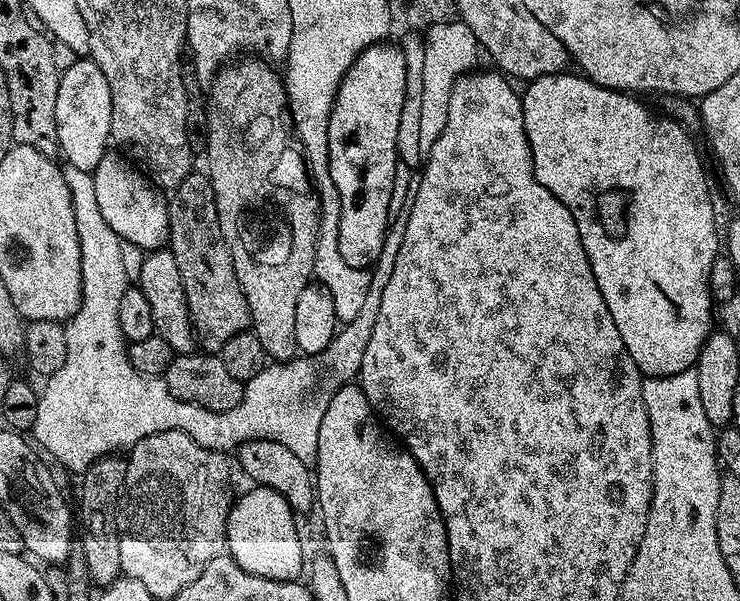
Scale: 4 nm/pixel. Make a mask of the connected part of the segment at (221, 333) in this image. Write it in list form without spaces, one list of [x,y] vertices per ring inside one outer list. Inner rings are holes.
[[[193,170],[171,193],[168,200],[168,242],[186,294],[192,327],[205,353],[221,351],[228,339],[249,331],[252,319],[246,298],[234,274],[230,246],[218,226],[218,206],[214,206],[214,186],[203,171]]]

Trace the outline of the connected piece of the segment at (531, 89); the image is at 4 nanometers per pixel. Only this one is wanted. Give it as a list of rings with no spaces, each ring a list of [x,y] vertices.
[[[561,70],[554,74],[539,76],[537,80],[531,81],[523,89],[522,99],[524,101],[524,125],[526,126],[526,138],[530,142],[532,151],[532,169],[570,210],[574,222],[578,226],[578,234],[582,238],[582,246],[586,250],[586,258],[594,270],[594,278],[598,282],[598,290],[602,290],[602,298],[606,302],[606,310],[610,310],[610,318],[614,318],[614,326],[618,326],[618,334],[622,334],[622,342],[626,342],[626,350],[630,350],[630,358],[638,366],[638,370],[645,377],[649,376],[673,376],[679,372],[685,372],[687,368],[693,367],[696,359],[700,357],[702,346],[706,338],[714,331],[712,324],[712,299],[710,282],[711,267],[722,248],[722,240],[716,237],[716,212],[712,209],[712,196],[708,193],[708,180],[704,177],[704,164],[700,161],[700,152],[692,141],[692,136],[687,127],[679,120],[672,119],[663,111],[655,112],[643,104],[643,99],[615,88],[603,88],[595,84],[583,74],[577,74],[572,70]]]

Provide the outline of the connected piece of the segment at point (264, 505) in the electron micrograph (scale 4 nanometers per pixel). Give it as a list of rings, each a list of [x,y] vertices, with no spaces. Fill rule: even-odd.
[[[252,486],[252,489],[245,494],[244,497],[237,499],[232,507],[228,509],[228,543],[226,545],[227,555],[231,556],[234,562],[238,562],[238,566],[242,566],[244,572],[254,574],[258,578],[270,578],[271,580],[295,580],[301,579],[300,571],[302,573],[306,568],[306,554],[304,556],[304,548],[300,545],[300,532],[296,529],[296,520],[298,520],[297,513],[293,512],[292,507],[286,502],[286,498],[282,498],[282,494],[278,494],[272,488],[263,486]]]

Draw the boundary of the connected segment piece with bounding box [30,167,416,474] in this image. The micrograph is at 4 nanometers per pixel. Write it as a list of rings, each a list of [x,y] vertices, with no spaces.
[[[64,168],[64,177],[70,186],[72,205],[74,206],[74,222],[78,222],[78,238],[82,250],[82,302],[72,319],[64,324],[66,330],[66,362],[62,370],[47,377],[48,384],[42,388],[38,418],[30,429],[36,435],[35,443],[49,457],[53,456],[64,468],[75,474],[82,474],[96,460],[103,456],[119,453],[119,448],[131,450],[142,438],[150,438],[154,434],[162,434],[166,430],[178,430],[182,434],[190,434],[198,446],[206,446],[215,452],[231,453],[237,446],[247,440],[277,440],[282,442],[302,462],[312,466],[318,454],[318,429],[322,426],[322,418],[326,414],[326,406],[334,392],[343,384],[355,381],[360,374],[362,354],[366,354],[366,345],[370,343],[370,334],[374,334],[374,322],[378,322],[378,309],[382,306],[382,293],[394,274],[394,262],[398,262],[398,250],[402,250],[402,238],[406,234],[406,222],[410,222],[410,210],[414,206],[415,191],[406,192],[406,204],[402,216],[398,220],[389,219],[388,232],[384,235],[382,254],[376,259],[371,269],[372,281],[366,295],[362,310],[352,321],[345,323],[337,331],[336,337],[330,342],[328,349],[320,353],[318,363],[312,358],[293,358],[283,362],[272,362],[260,373],[244,384],[244,397],[234,410],[211,412],[202,406],[194,406],[194,402],[182,402],[170,394],[166,382],[159,376],[147,376],[131,365],[128,357],[128,344],[118,326],[118,309],[122,302],[122,294],[130,286],[128,268],[124,265],[125,245],[120,236],[110,230],[106,218],[102,218],[102,209],[98,206],[98,197],[94,194],[94,178],[91,172],[83,172],[77,168]]]

